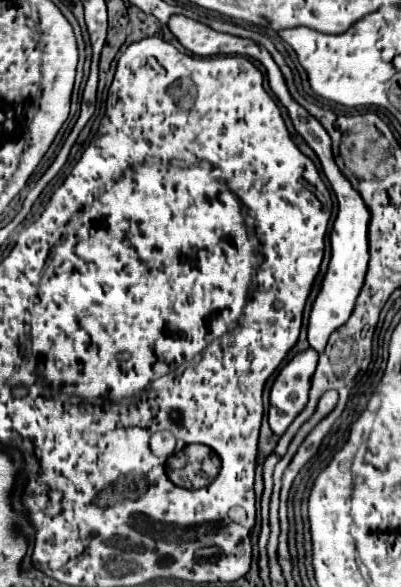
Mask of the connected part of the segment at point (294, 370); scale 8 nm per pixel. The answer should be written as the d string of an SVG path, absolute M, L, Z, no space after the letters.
M307 348L295 354L277 374L269 396L269 426L277 436L281 436L301 408L305 408L309 380L313 368L317 368L317 356L313 348Z

